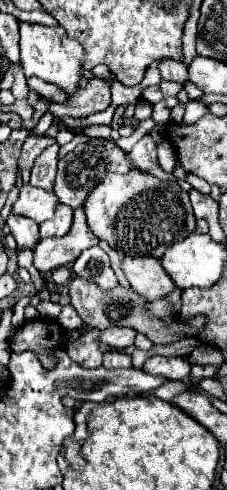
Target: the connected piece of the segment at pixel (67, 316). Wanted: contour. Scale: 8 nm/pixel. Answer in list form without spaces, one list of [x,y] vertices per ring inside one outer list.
[[[66,305],[66,307],[62,307],[62,311],[60,311],[60,315],[58,315],[58,319],[56,321],[60,321],[62,323],[62,327],[66,329],[66,331],[74,331],[74,329],[80,329],[84,323],[82,323],[82,319],[78,319],[78,313],[74,311],[74,307],[72,305]]]

